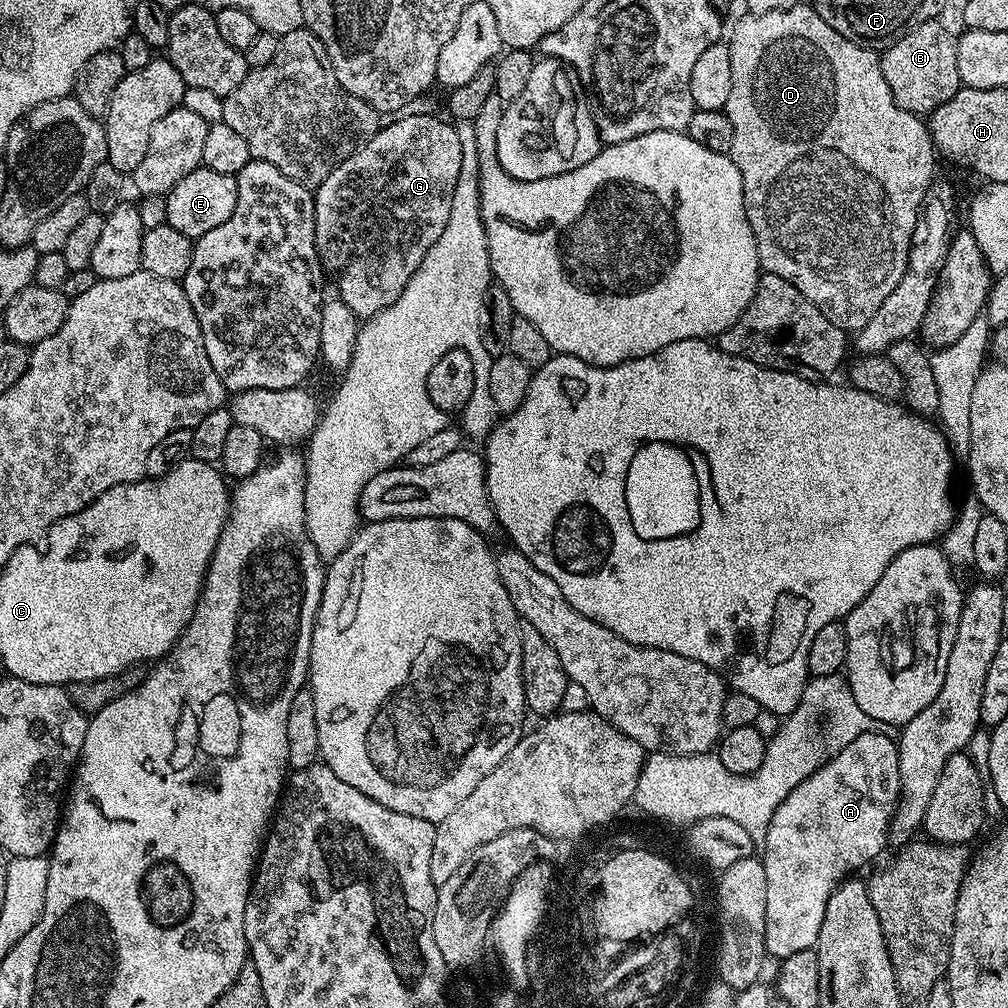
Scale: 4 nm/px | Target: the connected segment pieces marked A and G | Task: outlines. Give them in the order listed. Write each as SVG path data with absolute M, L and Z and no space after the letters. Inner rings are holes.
M867 732L850 742L837 756L829 756L806 782L794 786L774 810L762 859L766 870L766 950L769 957L784 961L807 948L815 949L818 930L826 914L826 902L834 890L855 868L864 868L890 840L892 815L900 800L897 741L880 732Z
M408 115L393 119L393 124L385 123L314 190L316 253L325 273L336 272L338 298L357 318L376 316L396 301L450 219L454 188L462 169L462 142L457 129L447 119Z

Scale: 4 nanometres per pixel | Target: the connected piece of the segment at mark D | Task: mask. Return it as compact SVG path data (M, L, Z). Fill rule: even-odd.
M802 2L790 10L774 10L770 14L744 14L733 26L732 40L729 39L727 45L732 85L730 98L722 110L734 126L734 146L730 155L734 166L738 166L742 174L746 218L750 222L750 230L754 230L760 267L764 272L778 274L793 283L834 325L845 330L864 328L870 318L874 318L883 300L890 298L894 286L902 282L902 274L908 265L910 238L914 234L914 226L920 221L924 198L934 184L932 175L936 172L938 153L928 133L928 125L917 113L902 110L902 106L894 102L894 94L890 94L890 86L886 86L886 78L882 78L880 56L871 48L863 48L861 44L842 38L842 34L838 34L838 30L827 24L807 3Z

